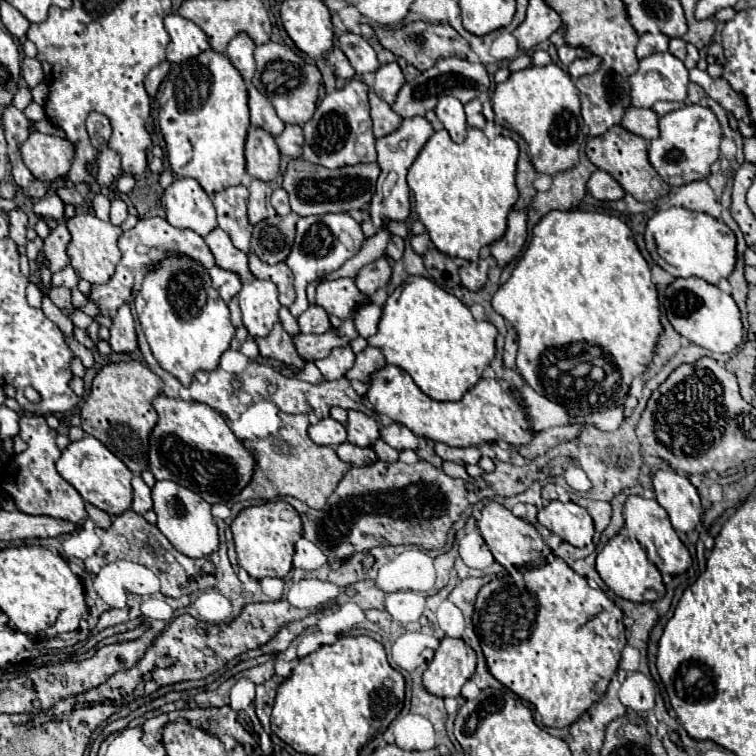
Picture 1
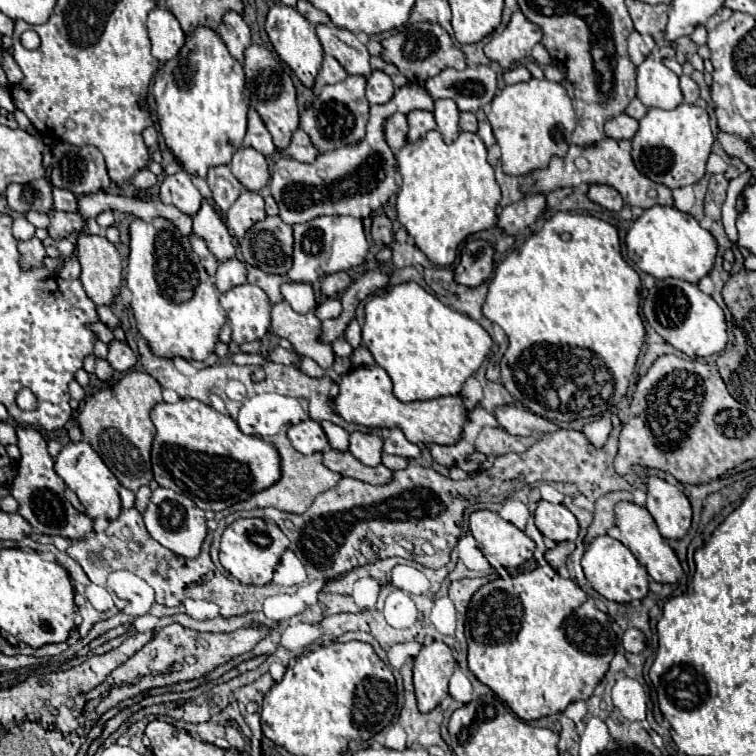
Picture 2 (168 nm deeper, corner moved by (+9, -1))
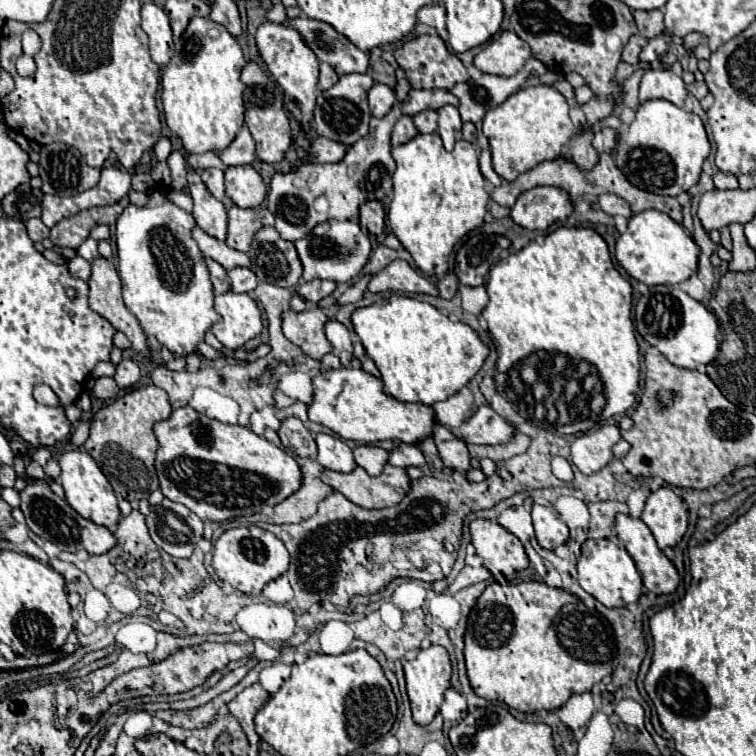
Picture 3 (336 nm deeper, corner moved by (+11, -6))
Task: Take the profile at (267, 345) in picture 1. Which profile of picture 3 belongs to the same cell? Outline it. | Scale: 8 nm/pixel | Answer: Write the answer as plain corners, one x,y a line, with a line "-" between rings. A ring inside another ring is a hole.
312,307
310,311
302,311
302,313
288,311
284,313
282,329
284,335
292,343
300,345
306,355
310,355
312,359
322,359
326,353
330,353
330,343
324,333
326,321
328,317
318,307

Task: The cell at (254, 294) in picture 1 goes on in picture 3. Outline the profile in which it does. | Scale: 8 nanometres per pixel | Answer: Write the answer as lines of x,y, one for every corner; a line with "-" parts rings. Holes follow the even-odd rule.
224,293
214,297
220,321
210,327
214,337
230,351
244,347
252,337
262,331
262,317
256,301
246,293

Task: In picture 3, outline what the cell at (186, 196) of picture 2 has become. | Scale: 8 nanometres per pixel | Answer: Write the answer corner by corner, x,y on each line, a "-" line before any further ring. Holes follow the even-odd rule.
172,151
168,155
168,167
172,171
172,189
178,191
188,191
186,189
186,159
180,151

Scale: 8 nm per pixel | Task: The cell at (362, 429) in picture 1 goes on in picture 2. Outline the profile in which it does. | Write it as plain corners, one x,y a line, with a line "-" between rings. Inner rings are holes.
370,432
350,434
350,452
366,466
378,466
382,456
382,438

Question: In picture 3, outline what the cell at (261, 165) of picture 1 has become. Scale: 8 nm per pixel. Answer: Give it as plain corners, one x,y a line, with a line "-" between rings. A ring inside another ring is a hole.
250,165
228,167
224,185
230,201
242,209
256,209
266,199
266,185
260,173

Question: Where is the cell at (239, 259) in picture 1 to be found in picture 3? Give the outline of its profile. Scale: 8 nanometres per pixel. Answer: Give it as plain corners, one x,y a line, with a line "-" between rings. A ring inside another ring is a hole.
188,183
188,191
194,199
194,219
200,229
204,229
208,235
224,241
226,239
226,205
218,201
206,185
200,183

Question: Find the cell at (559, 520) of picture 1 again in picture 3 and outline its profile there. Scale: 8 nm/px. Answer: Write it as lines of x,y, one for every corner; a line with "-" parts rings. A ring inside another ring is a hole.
534,503
532,523
534,523
536,541
542,549
556,549
558,545
564,545
568,541
568,527
560,519
554,507

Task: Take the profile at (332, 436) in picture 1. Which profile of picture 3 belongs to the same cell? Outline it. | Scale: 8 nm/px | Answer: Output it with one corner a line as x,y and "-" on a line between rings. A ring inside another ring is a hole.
286,417
278,429
278,437
284,445
286,451
290,451
292,455
298,457
308,457
314,459
316,457
316,443
312,433
302,425
300,419
296,417

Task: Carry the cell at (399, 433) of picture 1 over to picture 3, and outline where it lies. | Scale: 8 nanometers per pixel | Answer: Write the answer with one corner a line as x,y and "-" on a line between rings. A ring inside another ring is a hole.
402,443
402,445
398,445
398,447
394,447
394,449
390,451
388,463
392,463
394,467
406,469
406,467
424,467
426,459
424,459
422,451
420,451
416,445
406,445
406,443

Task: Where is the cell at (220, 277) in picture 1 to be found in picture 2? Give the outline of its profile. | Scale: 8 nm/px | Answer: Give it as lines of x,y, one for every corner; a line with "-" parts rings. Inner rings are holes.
232,258
230,262
222,262
214,276
214,284
220,292
228,292
230,288
244,284
244,282
246,282
246,268
236,258

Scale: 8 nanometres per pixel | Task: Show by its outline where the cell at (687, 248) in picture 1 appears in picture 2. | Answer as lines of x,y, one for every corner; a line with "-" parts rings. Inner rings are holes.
656,204
652,208
648,208
640,218
634,220
634,224
632,224
632,228
628,230
628,236
626,236
626,246
628,246
630,260
642,272
648,272
648,274
652,274
656,278
680,278
680,280
696,284
698,280
702,280
704,276
710,274
710,270
714,266
714,260
716,260
718,242
716,242
716,238
708,230
704,230
698,224
698,220
692,214
680,212
674,206
658,206

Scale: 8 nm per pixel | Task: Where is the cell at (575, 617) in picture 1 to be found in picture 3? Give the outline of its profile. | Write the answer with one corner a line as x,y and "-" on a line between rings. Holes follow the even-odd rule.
526,581
506,587
502,587
500,583
488,585
468,615
468,629
464,635
466,671
474,693
484,699
502,701
522,713
538,709
552,711
562,707
570,695
586,693
604,677
608,677
612,673
614,659
612,635
608,633
606,621
598,611
588,609
584,603
576,601
578,599
564,589
548,587
546,583
538,581

